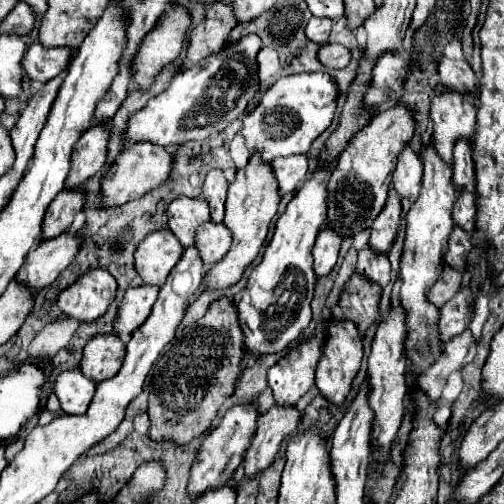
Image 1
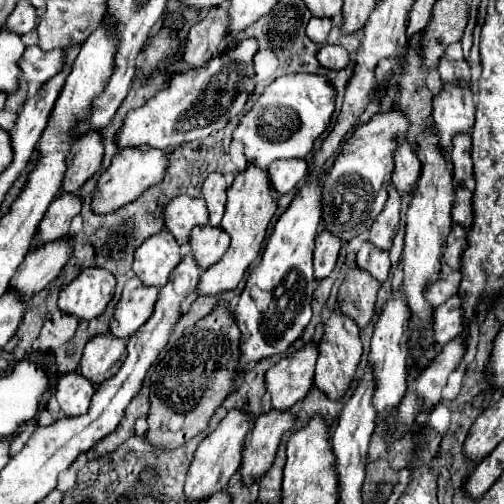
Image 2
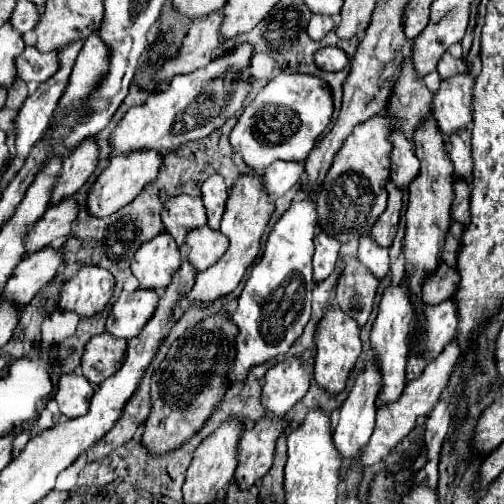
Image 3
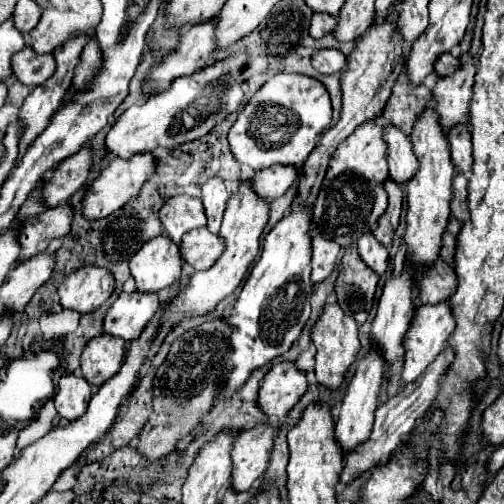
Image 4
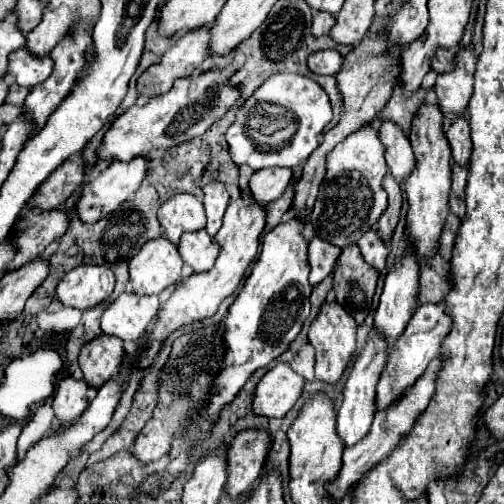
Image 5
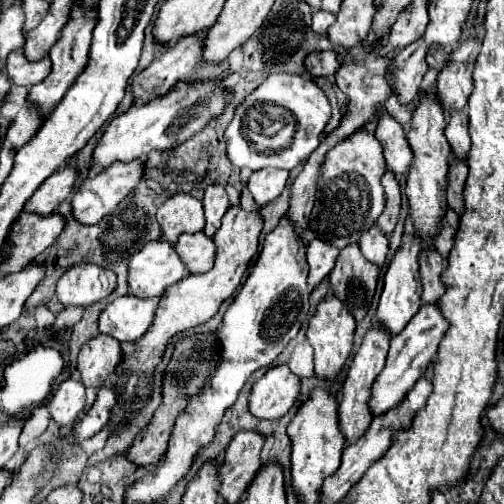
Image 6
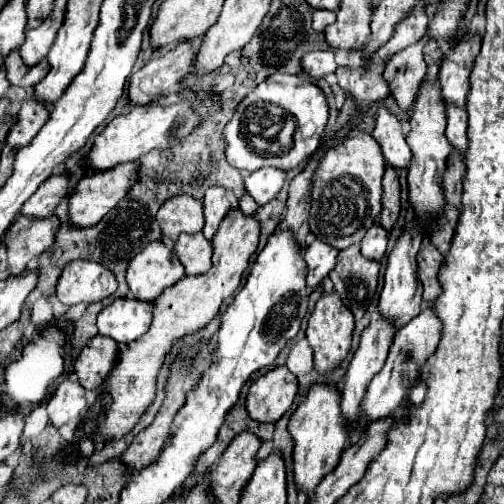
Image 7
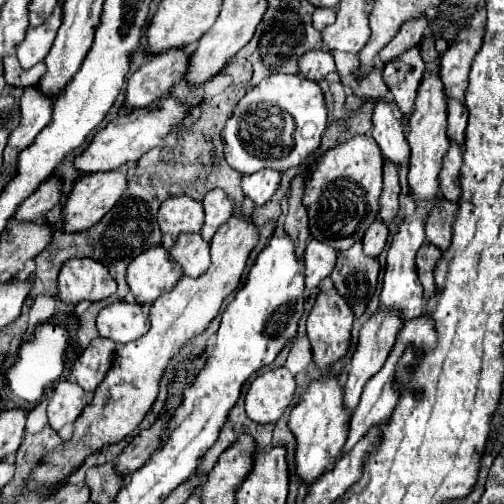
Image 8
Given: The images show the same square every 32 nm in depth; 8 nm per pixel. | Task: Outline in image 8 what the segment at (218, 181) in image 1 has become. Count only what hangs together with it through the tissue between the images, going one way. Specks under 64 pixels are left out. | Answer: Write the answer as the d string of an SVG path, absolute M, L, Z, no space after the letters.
M218 188L216 190L210 190L206 194L206 198L202 200L202 204L204 204L206 220L204 220L204 226L202 226L200 234L202 234L202 238L206 242L210 242L212 236L214 236L214 232L218 230L218 226L226 224L228 218L234 214L234 206L226 198L226 194L222 190L218 190Z

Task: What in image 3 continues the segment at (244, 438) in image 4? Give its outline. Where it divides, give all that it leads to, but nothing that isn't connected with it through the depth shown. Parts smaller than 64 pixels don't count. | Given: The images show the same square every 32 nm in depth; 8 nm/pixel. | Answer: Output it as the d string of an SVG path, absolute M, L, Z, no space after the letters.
M262 418L254 424L252 430L246 430L240 438L240 464L236 468L234 482L244 490L254 486L272 466L274 444L280 432L286 428L284 420Z

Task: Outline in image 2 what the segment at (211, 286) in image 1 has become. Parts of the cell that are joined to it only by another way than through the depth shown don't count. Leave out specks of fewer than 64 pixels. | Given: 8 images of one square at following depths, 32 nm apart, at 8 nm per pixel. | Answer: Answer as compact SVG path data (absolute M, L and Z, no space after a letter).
M248 166L244 172L240 172L236 176L234 184L228 188L226 212L224 212L224 218L220 224L220 226L224 226L224 232L230 234L230 240L232 240L230 248L222 256L220 262L216 262L212 268L208 268L200 274L200 280L196 286L198 296L216 296L220 292L228 292L238 286L246 268L256 260L256 256L262 248L262 240L266 236L266 228L268 228L268 222L274 216L274 212L276 212L276 198L270 188L266 170Z

